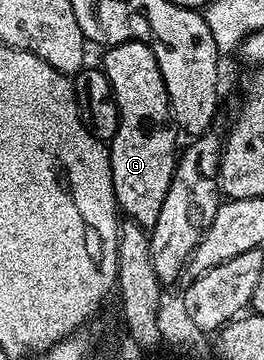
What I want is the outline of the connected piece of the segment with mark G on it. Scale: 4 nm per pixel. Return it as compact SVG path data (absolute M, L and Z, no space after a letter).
M140 41L108 47L101 67L113 86L119 111L117 134L109 141L115 202L126 219L150 230L161 215L161 205L165 194L169 194L169 182L173 182L177 163L177 128L172 121L170 96L153 50Z

